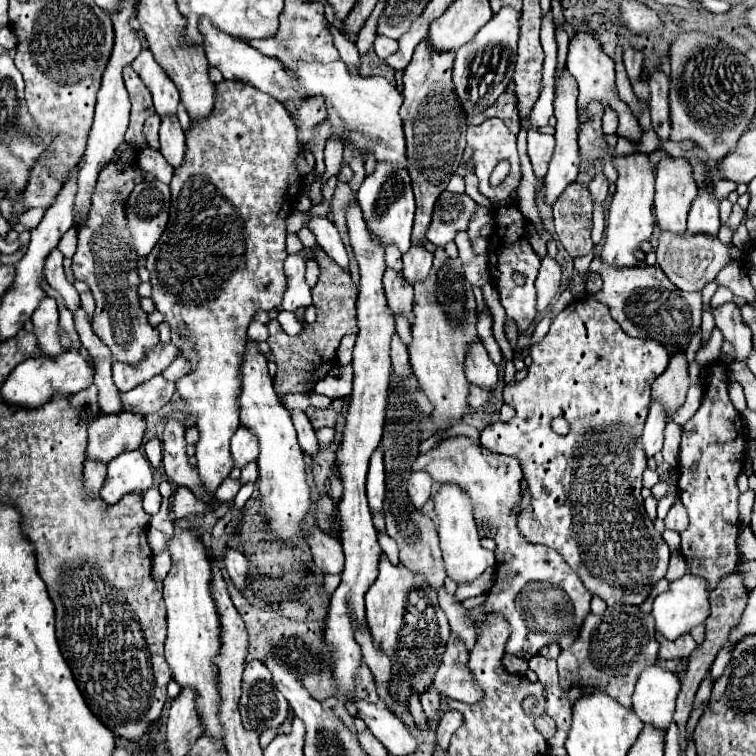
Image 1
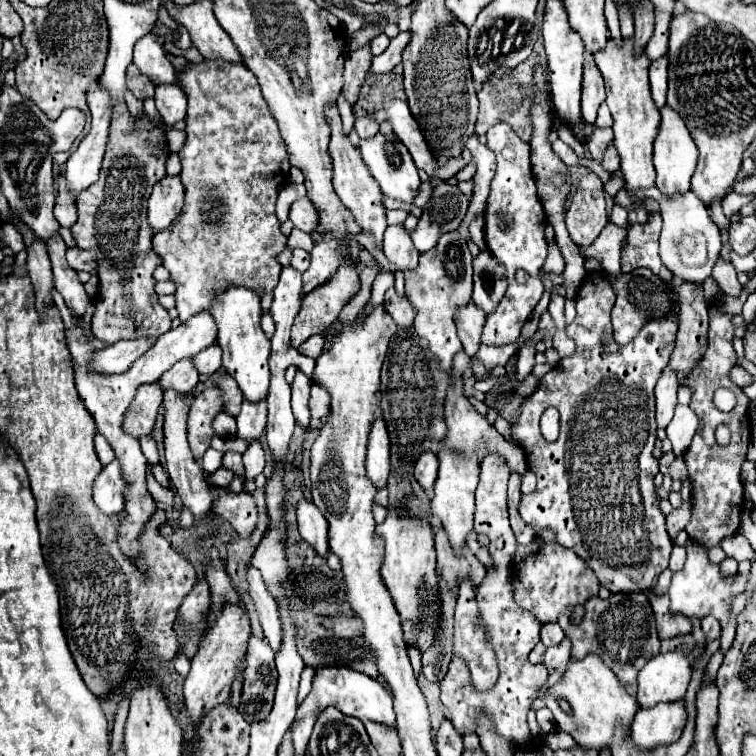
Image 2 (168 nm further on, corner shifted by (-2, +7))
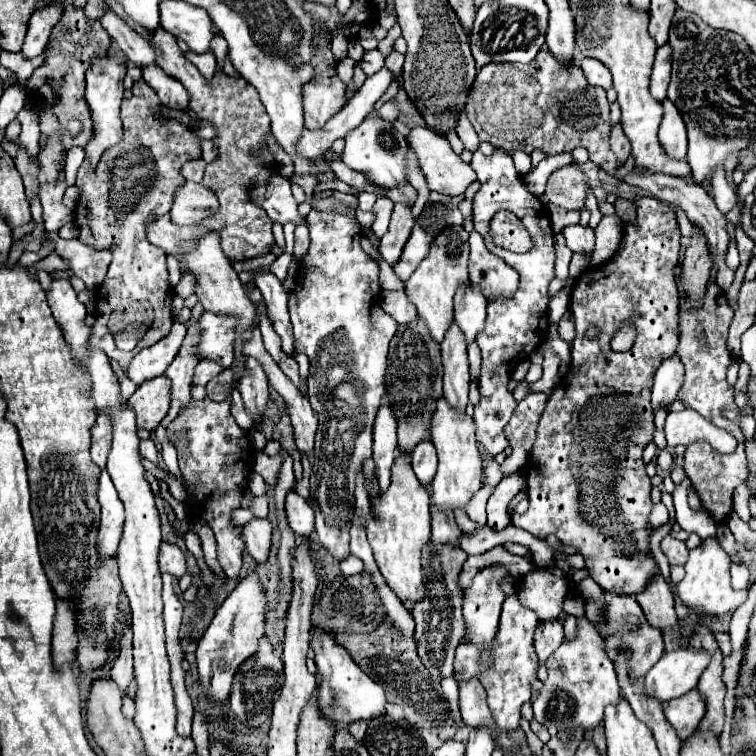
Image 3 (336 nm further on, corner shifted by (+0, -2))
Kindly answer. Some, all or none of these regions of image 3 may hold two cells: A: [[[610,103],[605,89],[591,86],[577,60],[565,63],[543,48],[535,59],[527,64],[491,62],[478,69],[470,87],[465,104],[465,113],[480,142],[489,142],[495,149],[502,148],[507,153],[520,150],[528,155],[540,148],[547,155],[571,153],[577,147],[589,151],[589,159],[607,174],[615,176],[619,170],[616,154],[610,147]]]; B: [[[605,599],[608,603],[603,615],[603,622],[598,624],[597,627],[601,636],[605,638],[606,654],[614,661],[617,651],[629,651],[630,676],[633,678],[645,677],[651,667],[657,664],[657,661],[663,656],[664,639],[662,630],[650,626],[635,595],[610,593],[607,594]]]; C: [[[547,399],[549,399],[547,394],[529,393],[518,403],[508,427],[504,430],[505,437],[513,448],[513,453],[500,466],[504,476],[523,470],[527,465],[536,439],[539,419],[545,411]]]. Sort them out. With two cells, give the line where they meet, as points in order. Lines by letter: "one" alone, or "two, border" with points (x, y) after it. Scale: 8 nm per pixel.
A: one
B: one
C: one

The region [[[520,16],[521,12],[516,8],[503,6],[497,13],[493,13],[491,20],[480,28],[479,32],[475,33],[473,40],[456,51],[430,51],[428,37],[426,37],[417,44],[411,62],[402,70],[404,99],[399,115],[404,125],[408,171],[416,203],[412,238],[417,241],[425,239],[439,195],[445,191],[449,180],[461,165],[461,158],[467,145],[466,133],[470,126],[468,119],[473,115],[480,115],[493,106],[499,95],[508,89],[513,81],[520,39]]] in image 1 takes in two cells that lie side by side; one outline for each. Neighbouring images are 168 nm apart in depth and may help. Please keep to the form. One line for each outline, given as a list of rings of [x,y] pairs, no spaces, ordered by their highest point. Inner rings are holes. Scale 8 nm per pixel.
[[[503,6],[475,33],[473,40],[456,49],[452,82],[468,118],[493,106],[512,83],[520,39],[520,16],[516,8]]]
[[[428,37],[421,40],[409,65],[403,69],[403,105],[399,115],[406,138],[409,177],[412,180],[416,211],[412,238],[423,241],[439,195],[445,191],[461,165],[466,149],[468,116],[452,82],[456,51],[430,51]]]

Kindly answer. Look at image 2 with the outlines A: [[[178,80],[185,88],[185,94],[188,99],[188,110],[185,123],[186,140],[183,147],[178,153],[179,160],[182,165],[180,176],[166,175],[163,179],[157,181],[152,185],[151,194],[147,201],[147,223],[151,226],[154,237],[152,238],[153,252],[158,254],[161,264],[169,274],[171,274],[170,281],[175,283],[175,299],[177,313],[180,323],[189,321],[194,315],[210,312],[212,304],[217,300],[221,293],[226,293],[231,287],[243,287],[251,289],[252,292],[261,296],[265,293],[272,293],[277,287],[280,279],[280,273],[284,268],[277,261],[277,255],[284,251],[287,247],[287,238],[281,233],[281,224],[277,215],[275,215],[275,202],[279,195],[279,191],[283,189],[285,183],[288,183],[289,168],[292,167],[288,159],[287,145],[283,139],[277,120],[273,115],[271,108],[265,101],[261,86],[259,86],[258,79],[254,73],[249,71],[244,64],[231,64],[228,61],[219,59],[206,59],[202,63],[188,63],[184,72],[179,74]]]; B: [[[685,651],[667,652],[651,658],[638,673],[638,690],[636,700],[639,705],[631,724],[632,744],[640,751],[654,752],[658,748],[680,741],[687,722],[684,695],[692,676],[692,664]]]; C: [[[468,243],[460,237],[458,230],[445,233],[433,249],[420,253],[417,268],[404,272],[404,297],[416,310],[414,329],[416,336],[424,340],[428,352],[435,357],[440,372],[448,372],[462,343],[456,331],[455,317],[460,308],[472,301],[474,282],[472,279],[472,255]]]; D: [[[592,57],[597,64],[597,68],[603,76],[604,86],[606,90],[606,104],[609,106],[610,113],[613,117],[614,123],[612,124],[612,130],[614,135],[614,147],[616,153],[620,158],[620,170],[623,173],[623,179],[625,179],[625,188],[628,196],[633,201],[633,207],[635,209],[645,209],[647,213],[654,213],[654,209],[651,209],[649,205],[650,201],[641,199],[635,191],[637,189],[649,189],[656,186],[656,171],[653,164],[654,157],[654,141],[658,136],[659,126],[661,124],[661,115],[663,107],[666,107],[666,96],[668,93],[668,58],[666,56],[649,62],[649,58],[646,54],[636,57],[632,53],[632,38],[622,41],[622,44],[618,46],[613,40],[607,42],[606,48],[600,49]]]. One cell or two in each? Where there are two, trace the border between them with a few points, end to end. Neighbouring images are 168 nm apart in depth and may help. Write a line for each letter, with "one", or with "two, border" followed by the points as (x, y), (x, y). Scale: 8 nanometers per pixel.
A: two, border (180, 176), (179, 180), (183, 188), (182, 206), (173, 222), (154, 234)
B: two, border (682, 700), (670, 703), (657, 703), (653, 706), (640, 708)
C: one
D: two, border (650, 62), (647, 68), (649, 91), (654, 105), (660, 111)

